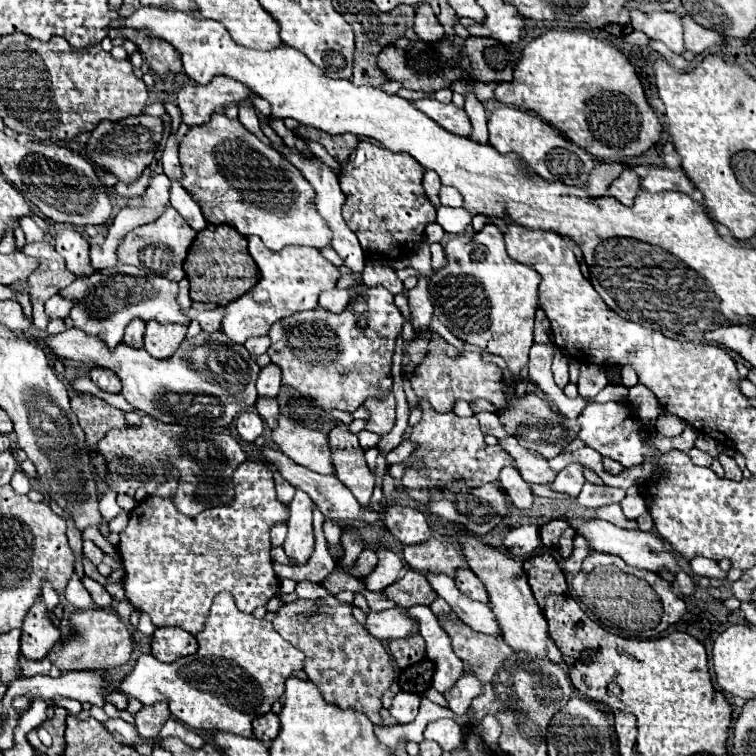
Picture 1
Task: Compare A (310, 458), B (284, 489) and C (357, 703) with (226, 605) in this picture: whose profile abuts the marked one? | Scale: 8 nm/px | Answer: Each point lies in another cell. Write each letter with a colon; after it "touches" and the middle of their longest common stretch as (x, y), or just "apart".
A: apart
B: apart
C: touches (289, 643)

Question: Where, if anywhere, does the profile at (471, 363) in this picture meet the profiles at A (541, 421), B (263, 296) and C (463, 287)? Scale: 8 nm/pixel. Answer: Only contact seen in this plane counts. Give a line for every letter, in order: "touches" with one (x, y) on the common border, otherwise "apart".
A: touches (508, 405)
B: apart
C: touches (475, 347)

